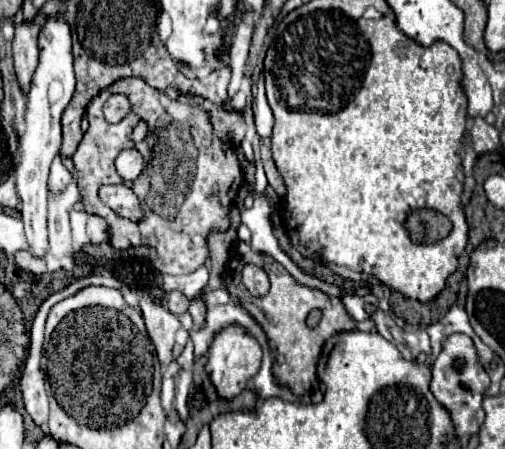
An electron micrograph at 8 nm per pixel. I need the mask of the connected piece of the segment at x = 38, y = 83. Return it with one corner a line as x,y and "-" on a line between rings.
47,19
39,33
39,65
31,81
25,125
27,131
21,139
21,161
17,167
17,191
21,197
21,217
25,229
29,229
27,239
35,255
45,255
47,251
47,177
49,165
61,147
61,115
69,105
75,91
73,75
73,53
71,53
71,33
69,25
59,19

